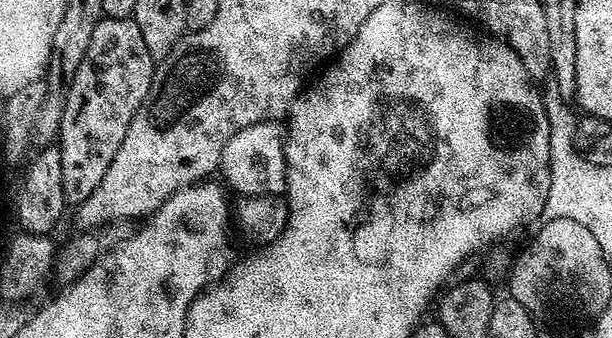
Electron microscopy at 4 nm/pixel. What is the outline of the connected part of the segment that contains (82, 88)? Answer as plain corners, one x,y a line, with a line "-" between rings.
132,18
101,19
99,26
95,26
95,34
91,34
91,46
87,46
87,54
83,54
83,66
79,66
75,82
71,82
71,94
67,94
67,110
63,110
59,147
63,162
63,194
70,205
76,206
91,198
99,182
103,182
103,174
107,174
107,166
111,166
115,154
119,154
119,146
123,146
123,138
135,114
149,97
154,71
153,55
147,50
147,42
143,42
143,34

